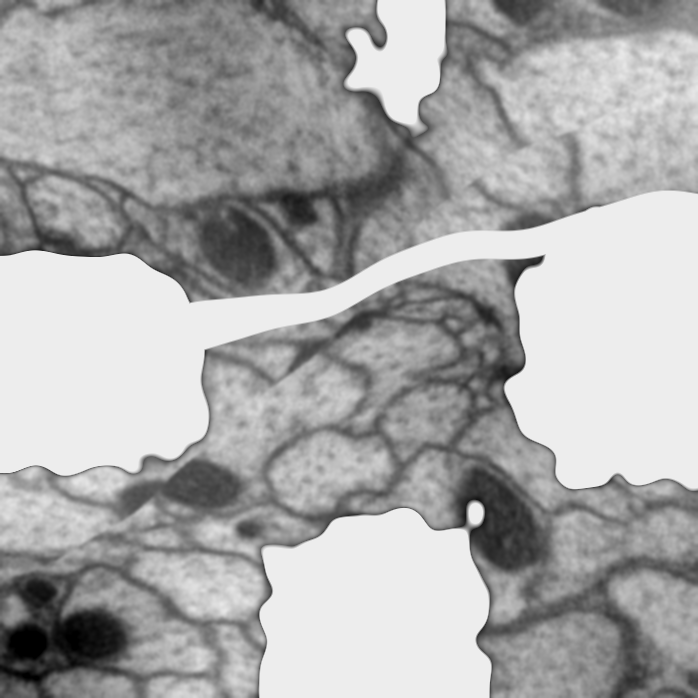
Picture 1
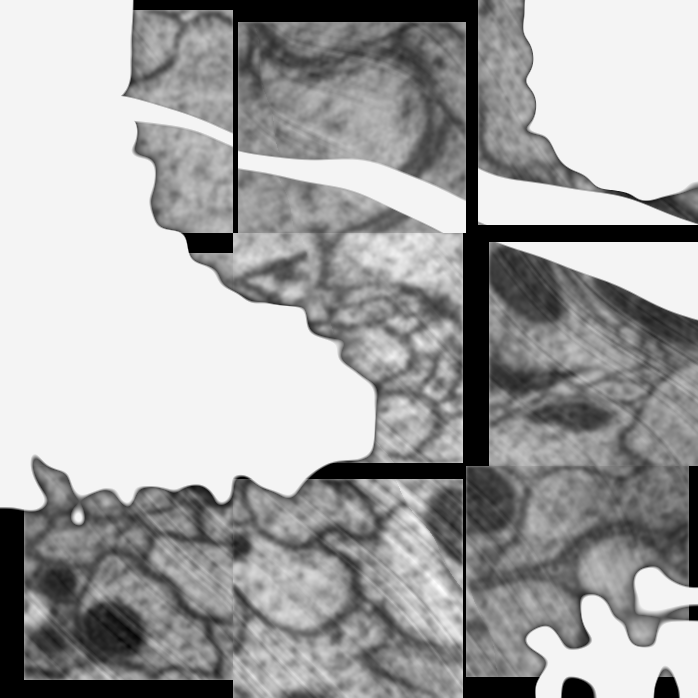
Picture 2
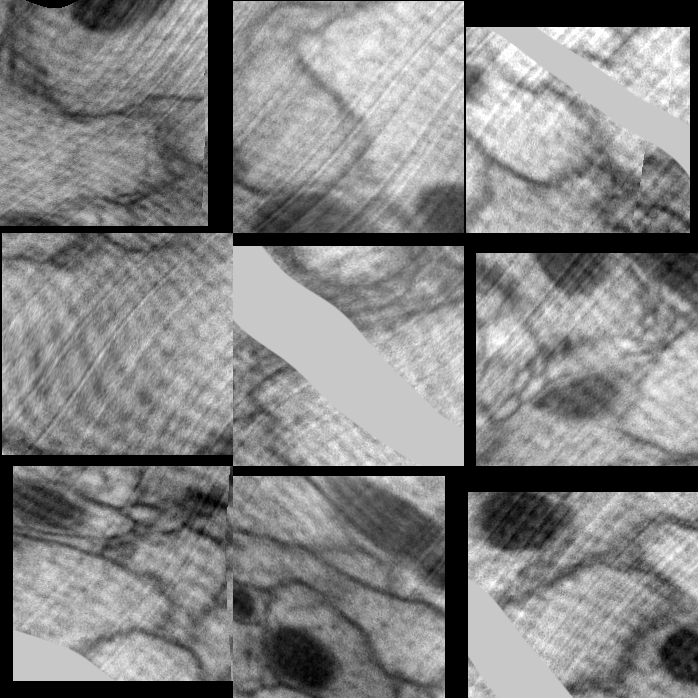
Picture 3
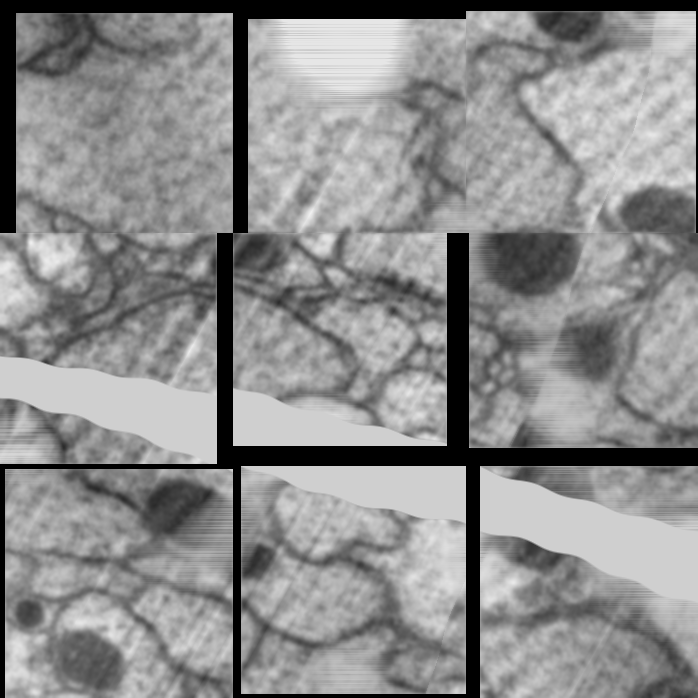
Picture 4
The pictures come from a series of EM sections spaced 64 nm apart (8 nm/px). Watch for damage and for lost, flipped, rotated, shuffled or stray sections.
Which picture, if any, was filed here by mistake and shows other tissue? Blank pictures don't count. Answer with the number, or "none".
none

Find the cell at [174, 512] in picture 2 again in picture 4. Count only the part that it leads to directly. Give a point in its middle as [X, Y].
[179, 571]

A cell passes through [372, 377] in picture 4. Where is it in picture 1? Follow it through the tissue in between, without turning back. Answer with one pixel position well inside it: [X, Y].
[405, 352]

